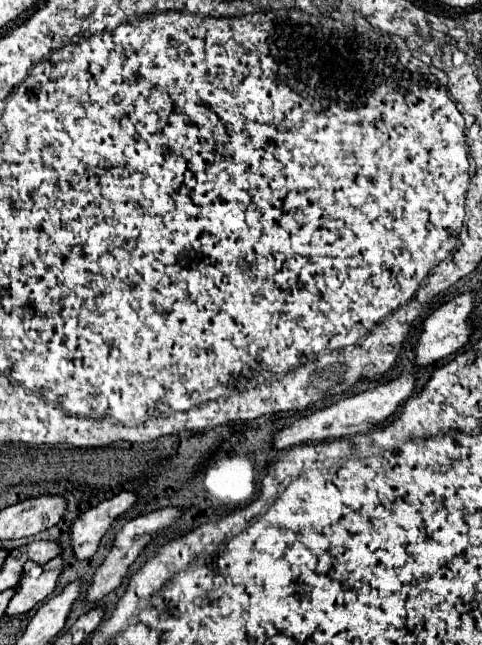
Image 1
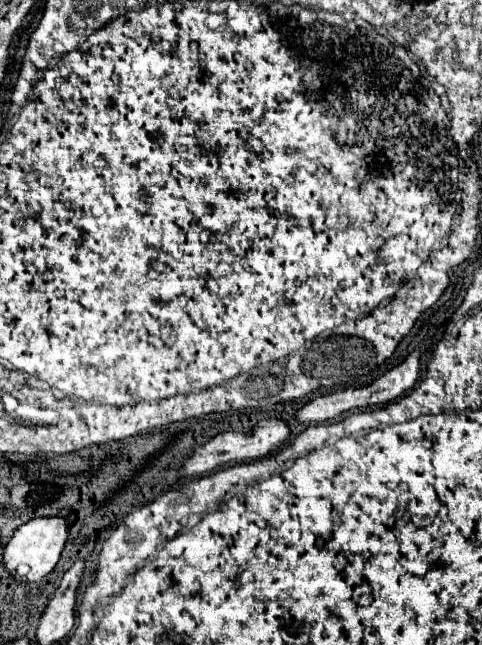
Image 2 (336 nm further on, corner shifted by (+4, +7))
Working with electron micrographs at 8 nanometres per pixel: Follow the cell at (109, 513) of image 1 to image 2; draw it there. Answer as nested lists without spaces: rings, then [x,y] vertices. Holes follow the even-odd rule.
[[[36,517],[14,531],[14,537],[4,547],[4,555],[2,555],[4,565],[20,581],[24,579],[32,583],[40,581],[44,575],[48,575],[56,567],[68,537],[70,537],[70,523],[64,517]]]

